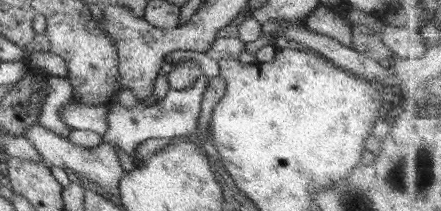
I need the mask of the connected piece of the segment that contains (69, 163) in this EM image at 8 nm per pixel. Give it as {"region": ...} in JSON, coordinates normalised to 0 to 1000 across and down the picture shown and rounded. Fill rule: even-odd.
{"region":[[[88,583],[73,588],[54,621],[54,649],[79,697],[100,777],[116,791],[134,791],[143,806],[159,801],[184,853],[218,872],[218,886],[231,900],[222,905],[222,919],[268,924],[268,872],[281,839],[283,815],[272,782],[265,725],[261,725],[259,687],[234,673],[222,697],[209,706],[179,697],[179,687],[161,678],[154,649],[141,654],[95,602]]]}

